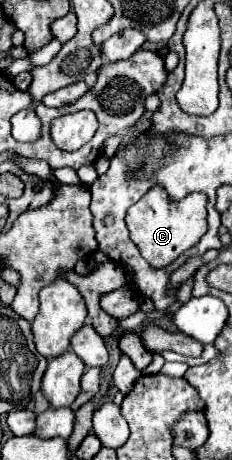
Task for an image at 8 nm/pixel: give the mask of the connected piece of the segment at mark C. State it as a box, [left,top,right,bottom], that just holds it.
[125,187,206,267]

